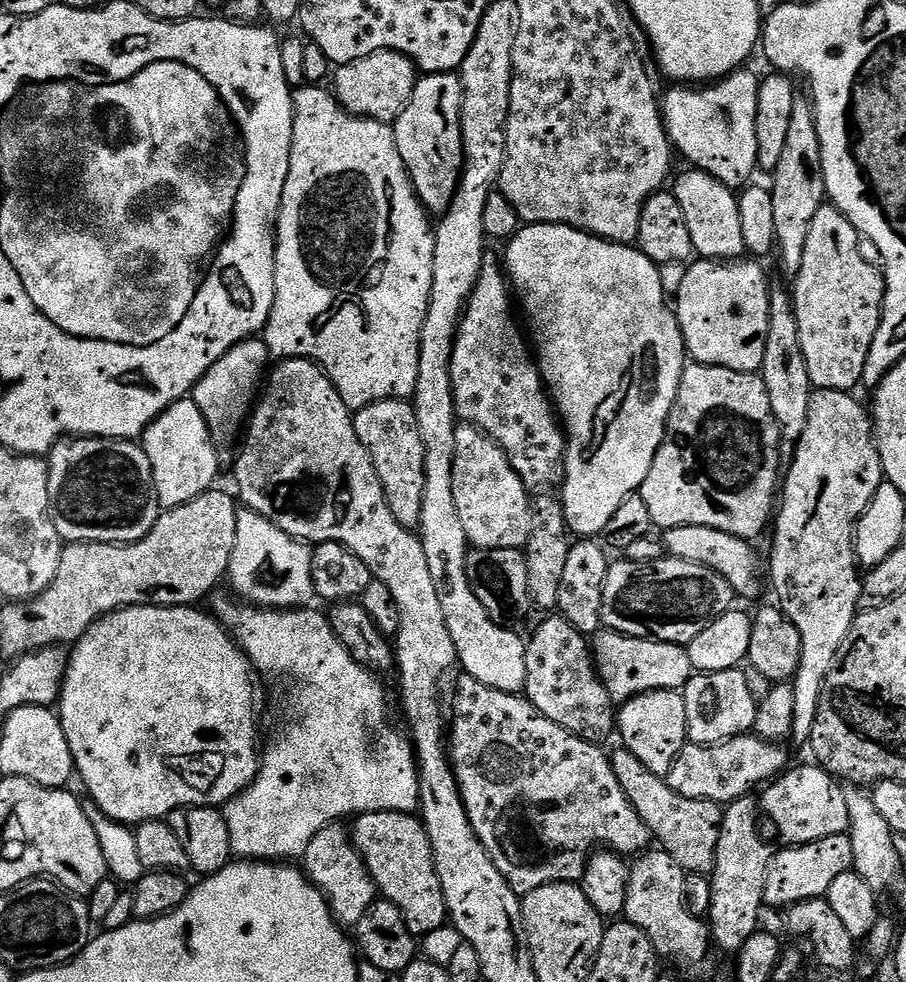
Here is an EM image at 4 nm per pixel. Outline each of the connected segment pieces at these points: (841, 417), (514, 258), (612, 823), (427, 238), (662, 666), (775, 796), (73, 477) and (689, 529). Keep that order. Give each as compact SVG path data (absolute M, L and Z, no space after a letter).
M817 388L812 393L812 397L810 398L810 415L806 418L806 430L802 432L802 438L799 443L794 446L794 451L796 452L792 456L792 465L787 465L786 475L782 480L782 491L778 496L778 511L774 516L774 527L771 529L772 532L772 561L769 564L766 564L766 568L772 571L772 588L776 591L776 600L775 603L778 605L781 612L787 614L790 618L790 622L794 622L794 626L798 626L798 634L802 638L802 658L800 659L800 665L798 666L798 670L796 671L796 675L794 677L794 726L792 727L791 739L795 740L804 740L804 742L811 741L812 731L814 730L814 722L816 721L816 715L818 714L818 710L820 709L820 695L822 694L822 690L824 689L824 683L826 682L826 674L830 674L830 666L834 666L834 658L838 658L838 650L842 646L842 642L846 638L846 634L850 630L850 626L856 621L856 613L862 604L862 584L858 579L858 572L856 576L856 568L858 569L858 561L856 559L856 524L862 518L862 514L867 510L870 506L870 502L874 498L874 494L879 490L880 485L885 483L886 477L884 475L884 467L882 466L882 462L880 461L880 450L876 442L876 437L874 435L874 425L872 423L872 418L867 407L864 408L859 404L858 401L855 400L855 395L852 392L839 392L838 390L826 390L825 388Z
M529 224L521 227L520 231L512 237L511 240L507 241L506 247L508 248L502 255L502 267L508 277L508 282L511 291L514 293L515 299L524 307L524 316L528 319L527 331L530 333L531 343L534 345L535 355L538 357L538 367L540 369L540 377L544 379L545 389L550 393L550 399L554 405L555 411L558 413L559 419L562 421L562 427L566 433L566 451L564 454L564 479L562 481L562 503L564 506L564 513L566 514L566 522L568 523L569 529L577 537L580 538L596 538L603 533L606 522L610 522L610 518L614 514L614 510L618 510L618 506L622 506L622 502L627 496L639 493L642 482L646 478L646 474L650 474L650 466L654 462L654 454L658 450L658 446L662 442L664 437L664 427L668 424L668 415L670 410L674 406L676 401L676 395L678 394L678 386L680 385L680 379L684 373L686 367L686 349L684 346L684 339L680 333L680 324L676 320L676 313L670 307L669 297L664 295L662 290L662 278L660 277L660 269L656 263L650 258L646 258L646 254L640 252L639 247L631 244L615 244L609 240L604 240L600 236L591 236L589 232L583 232L581 228L571 228L568 224Z
M467 674L461 675L461 677L461 680L456 684L456 701L450 704L451 711L452 708L456 711L456 717L453 720L451 717L450 720L452 769L460 787L462 802L466 806L466 814L474 826L474 834L478 834L478 838L484 849L490 854L494 866L498 866L500 873L508 879L508 884L517 894L527 894L538 890L538 886L546 886L547 884L571 884L583 881L584 867L588 865L589 855L597 846L603 846L605 849L618 852L625 858L632 858L643 853L653 843L652 832L646 826L646 822L642 822L642 818L635 812L632 803L626 798L626 794L618 782L618 774L614 774L612 769L609 753L607 751L604 753L605 749L601 745L591 744L589 740L583 740L582 737L575 736L574 733L558 726L558 722L550 722L550 718L546 718L546 714L539 712L530 703L527 695L494 690Z
M300 86L295 89L292 97L292 153L290 154L290 174L286 174L286 190L282 190L282 202L280 203L280 215L276 218L276 273L274 274L274 306L270 310L268 325L264 328L262 339L269 353L276 358L299 358L313 360L315 364L324 369L324 373L332 380L332 384L338 390L342 402L353 410L359 410L370 406L379 400L408 400L415 397L416 383L418 382L418 358L420 357L420 339L422 338L422 322L426 322L426 310L430 306L430 286L434 282L434 228L428 219L429 213L416 197L416 191L412 185L412 179L408 177L408 168L402 162L402 154L398 154L396 145L396 133L383 120L370 120L367 116L351 116L345 108L336 101L331 91L327 92L324 86Z
M601 630L591 637L592 655L596 673L606 686L610 698L622 705L635 696L657 692L663 688L683 689L694 669L688 657L687 647L668 644L665 640L643 640L637 636L623 636L620 632Z
M819 766L813 768L796 768L785 771L783 774L775 777L763 789L762 795L762 812L765 817L776 823L776 828L780 831L780 836L784 839L785 845L794 844L817 844L822 838L831 836L842 836L847 833L848 823L850 822L850 810L846 806L846 794L842 787L841 781L831 776Z
M98 436L61 438L46 457L52 521L61 541L73 544L133 544L141 540L161 514L150 458L131 440L102 440Z
M678 526L663 533L662 543L665 553L671 559L701 564L726 578L737 597L745 596L752 600L759 594L762 564L756 561L756 552L749 541L734 534L726 534L722 530L714 530L710 526Z

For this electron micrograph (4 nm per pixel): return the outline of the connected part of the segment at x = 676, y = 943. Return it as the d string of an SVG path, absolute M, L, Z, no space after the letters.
M663 850L652 851L637 855L631 865L624 916L627 923L636 924L644 931L661 957L673 956L688 964L700 964L708 956L710 929L701 917L690 914L686 906L688 876L671 854Z

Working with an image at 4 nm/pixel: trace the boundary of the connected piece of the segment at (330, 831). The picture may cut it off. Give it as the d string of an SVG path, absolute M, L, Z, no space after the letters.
M337 822L318 830L318 834L314 834L314 842L306 846L302 868L308 879L328 899L328 905L331 906L336 921L342 926L355 926L362 914L366 914L366 910L370 910L370 906L376 903L378 893L359 850L352 843L349 829L343 828L344 826L343 823Z

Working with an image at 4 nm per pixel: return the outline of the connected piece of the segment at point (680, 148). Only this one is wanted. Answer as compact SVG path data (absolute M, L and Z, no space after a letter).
M749 70L731 72L724 79L707 86L672 86L663 93L662 115L664 129L677 153L689 160L693 169L708 172L718 182L728 188L740 190L749 183L752 175L758 172L758 133L754 130L754 118L758 118L758 90L761 77Z

